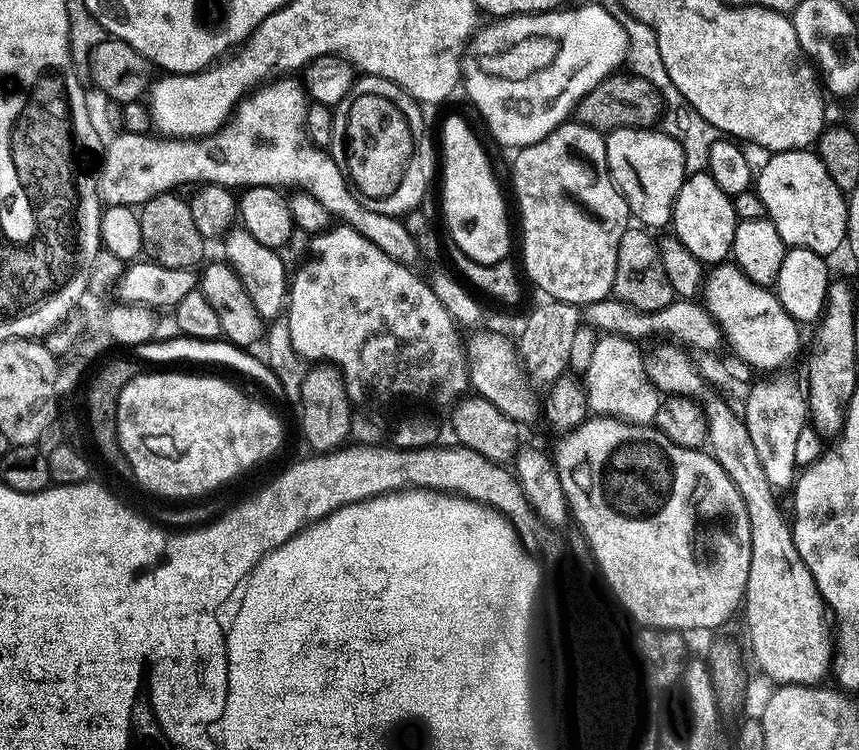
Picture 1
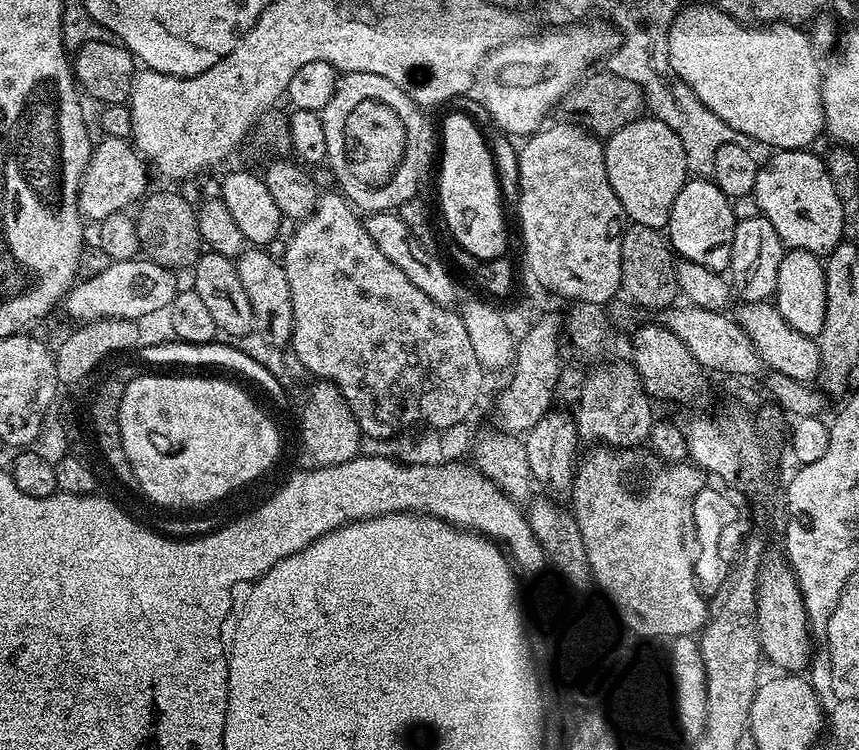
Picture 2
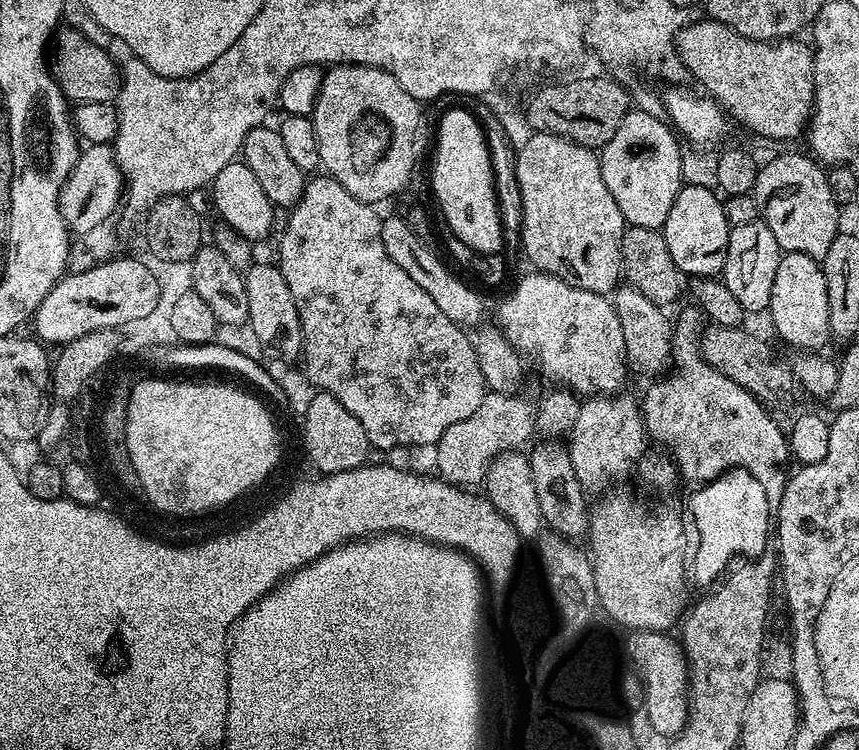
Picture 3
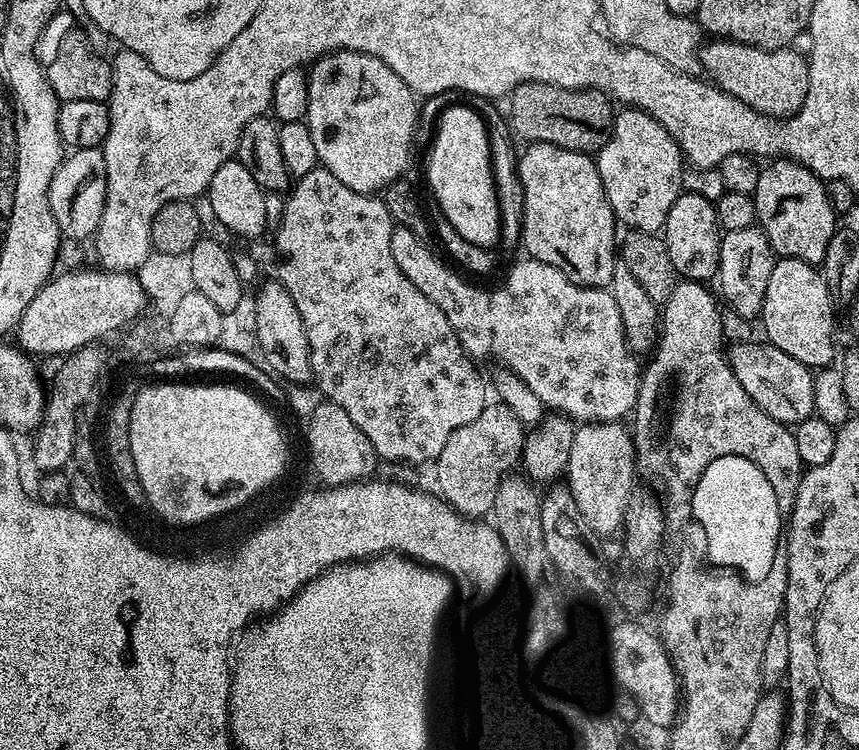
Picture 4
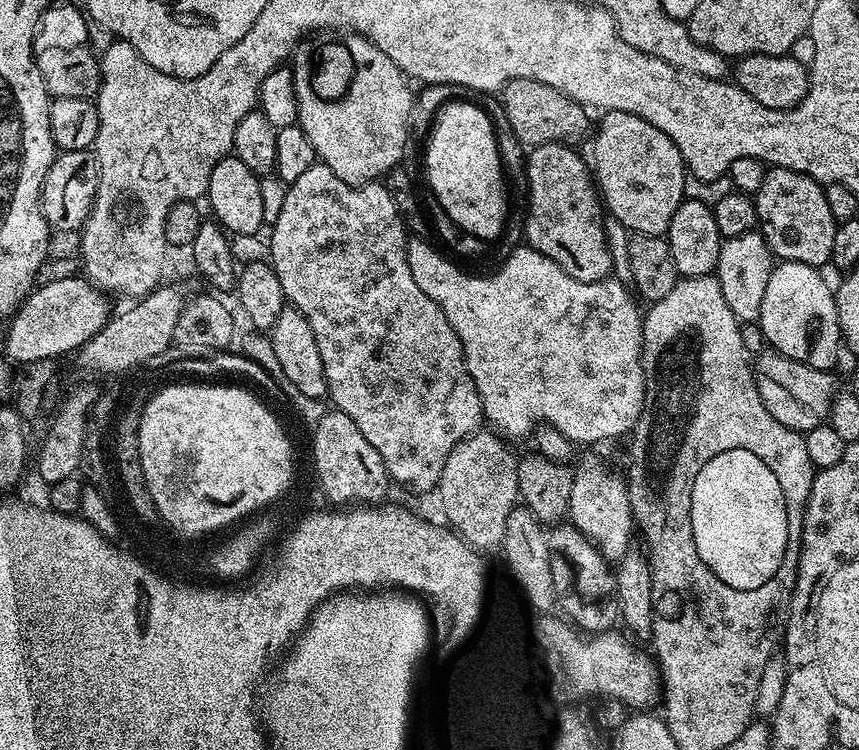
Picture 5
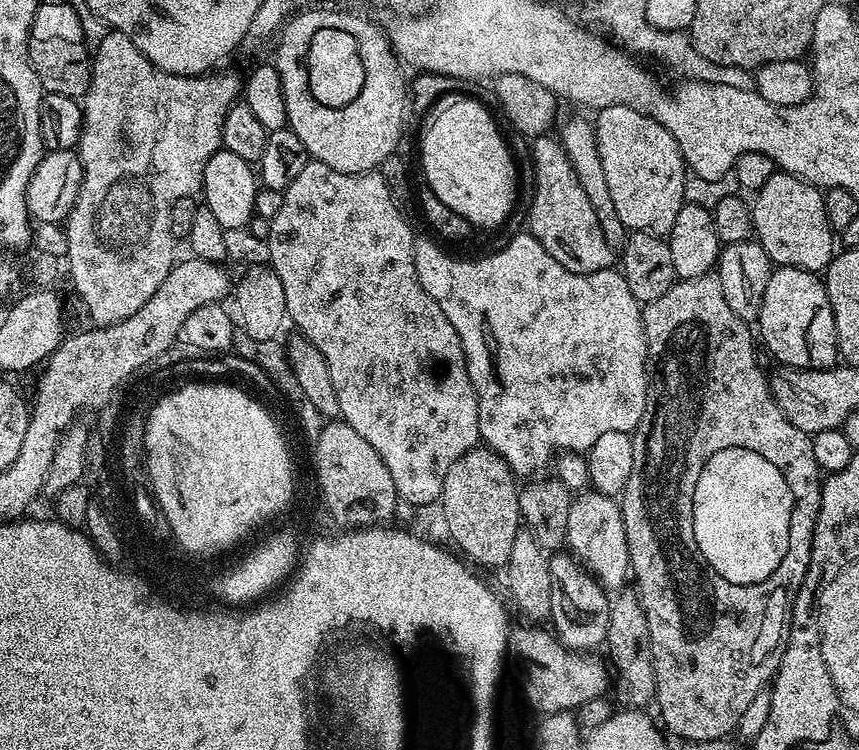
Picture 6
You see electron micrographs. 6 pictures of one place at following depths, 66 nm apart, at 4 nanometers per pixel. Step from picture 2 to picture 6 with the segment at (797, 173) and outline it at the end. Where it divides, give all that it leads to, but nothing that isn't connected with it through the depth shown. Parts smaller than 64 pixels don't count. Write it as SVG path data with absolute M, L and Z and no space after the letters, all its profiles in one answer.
M776 171L755 193L752 205L752 226L755 239L766 250L773 265L801 268L807 272L823 273L832 261L834 233L826 218L824 192L807 184L802 178L789 172Z

